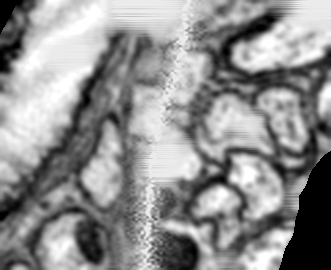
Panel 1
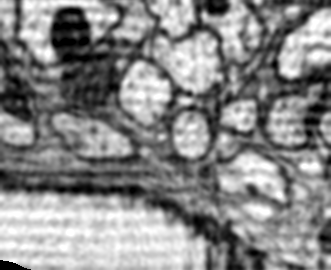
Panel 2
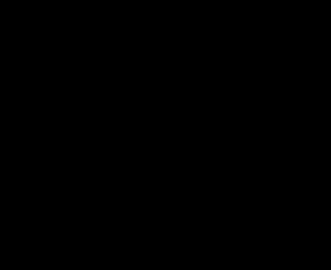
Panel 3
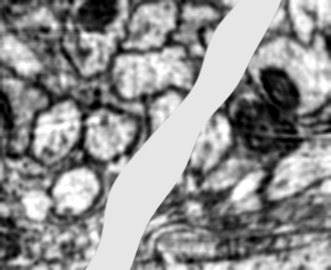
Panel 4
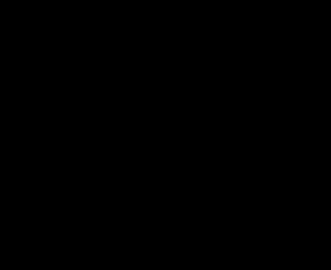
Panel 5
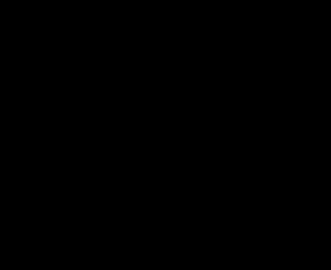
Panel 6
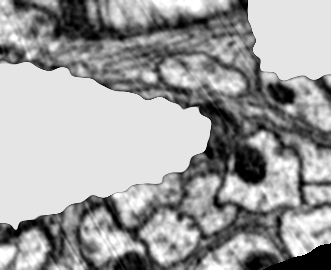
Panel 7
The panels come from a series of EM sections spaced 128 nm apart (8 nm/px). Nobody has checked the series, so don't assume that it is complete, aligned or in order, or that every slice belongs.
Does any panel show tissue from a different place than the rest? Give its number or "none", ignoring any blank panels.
none

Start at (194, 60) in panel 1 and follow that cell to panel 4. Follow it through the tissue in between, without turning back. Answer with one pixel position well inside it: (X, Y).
(57, 132)

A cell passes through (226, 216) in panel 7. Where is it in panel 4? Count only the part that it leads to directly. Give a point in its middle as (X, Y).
(193, 15)

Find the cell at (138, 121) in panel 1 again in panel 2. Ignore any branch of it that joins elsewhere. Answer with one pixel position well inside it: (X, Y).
(190, 136)

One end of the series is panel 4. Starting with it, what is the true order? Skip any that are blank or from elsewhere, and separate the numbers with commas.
4, 7, 2, 1

